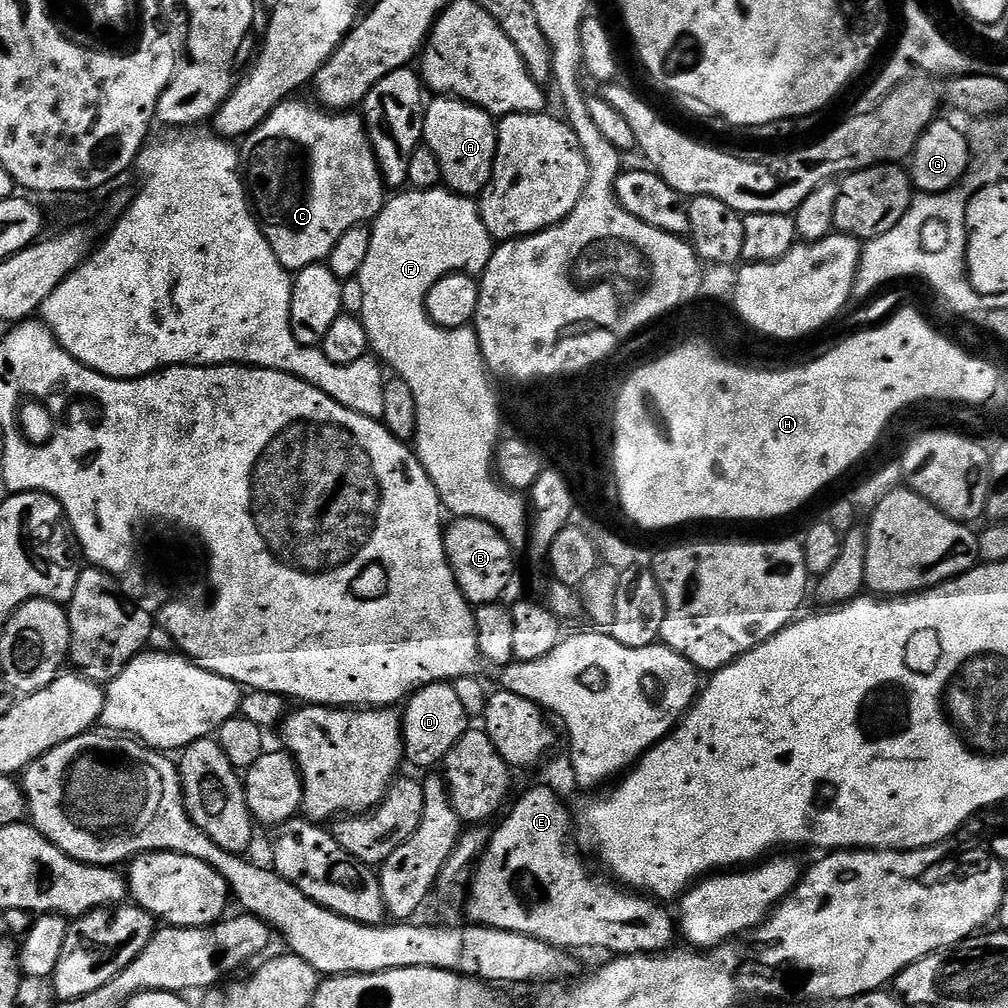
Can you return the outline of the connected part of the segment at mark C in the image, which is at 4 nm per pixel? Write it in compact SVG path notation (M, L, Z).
M296 98L289 99L279 104L246 137L249 154L264 156L252 176L252 184L256 187L256 194L252 196L254 208L274 254L289 270L323 261L346 230L375 220L386 203L386 185L363 115L352 110L325 110L312 104L299 104Z

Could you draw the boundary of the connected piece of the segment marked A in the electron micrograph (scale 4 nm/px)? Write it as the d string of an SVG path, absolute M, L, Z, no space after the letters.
M440 94L432 99L427 101L424 110L423 143L434 154L434 158L438 158L443 183L451 191L459 192L460 195L469 198L479 197L492 177L492 163L496 157L497 121L485 108L480 108L474 103L469 103L451 94Z

